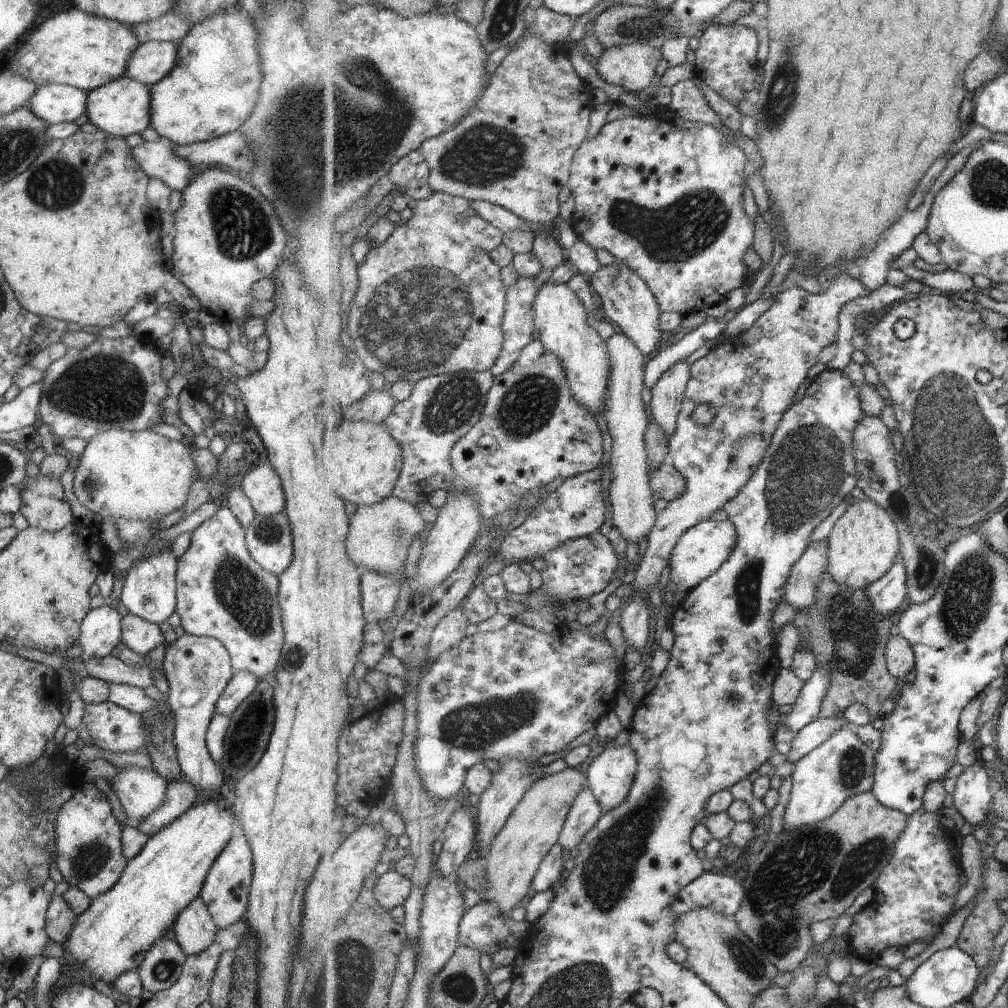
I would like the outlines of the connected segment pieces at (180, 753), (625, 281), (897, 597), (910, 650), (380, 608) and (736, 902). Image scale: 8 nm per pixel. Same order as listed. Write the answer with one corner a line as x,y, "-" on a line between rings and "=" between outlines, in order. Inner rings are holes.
192,635
178,636
168,643
162,663
162,672
168,682
168,708
172,711
172,743
180,771
198,790
213,790
208,799
218,799
221,786
219,765
214,763
206,747
205,733
214,712
214,704
229,682
234,668
225,647
211,637
=
617,259
607,267
602,266
594,275
588,276
588,279
592,290
600,296
603,316
619,325
622,332
631,337
645,356
651,356
666,334
660,322
663,310
647,281
=
900,559
882,579
874,582
866,590
874,611
881,616
889,617
908,597
906,564
=
900,634
893,635
886,646
886,665
889,672
897,678
905,678
916,665
914,648
=
368,572
362,576
362,603
366,619
369,623
378,623
386,620
388,623
395,614
395,606
399,600
399,578
404,574
400,573
397,577
385,577
382,574
=
705,871
694,883
678,892
672,909
679,915
700,908
735,917
744,899
744,888
731,876

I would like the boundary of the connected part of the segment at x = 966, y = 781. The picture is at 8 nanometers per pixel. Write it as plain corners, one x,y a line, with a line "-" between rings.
974,764
972,767
963,768
956,780
953,806
975,827
985,824
987,817
991,816
994,797
994,783
991,778
991,774
985,772
983,765

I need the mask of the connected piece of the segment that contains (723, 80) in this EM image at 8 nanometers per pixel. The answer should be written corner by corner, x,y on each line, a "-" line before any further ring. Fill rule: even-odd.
742,25
711,26
705,32
702,32
699,38
698,49
695,50
696,59
695,66
701,68
699,70
699,78
704,81
709,87
711,87
717,94
720,94
723,98
726,98
730,103
733,103
737,108
739,104
745,100
750,99
747,96
747,90
741,88
741,86
757,86
757,50
759,50
759,36
755,30
749,29

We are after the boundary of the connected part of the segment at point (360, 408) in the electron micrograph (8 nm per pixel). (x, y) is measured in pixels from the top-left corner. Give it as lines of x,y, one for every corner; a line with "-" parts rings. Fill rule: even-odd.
372,388
361,400
347,408
345,416
352,421
383,423
397,403
389,390

